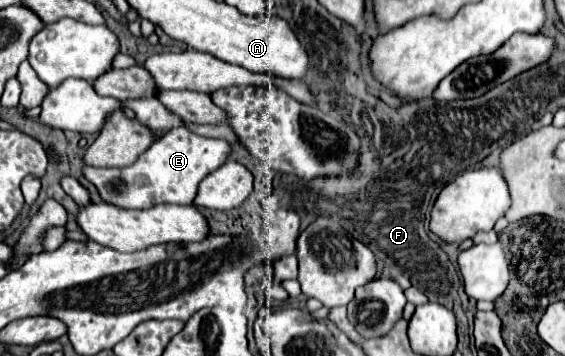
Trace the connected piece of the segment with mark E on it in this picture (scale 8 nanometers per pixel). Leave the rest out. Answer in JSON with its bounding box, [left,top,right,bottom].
[84,126,232,208]

